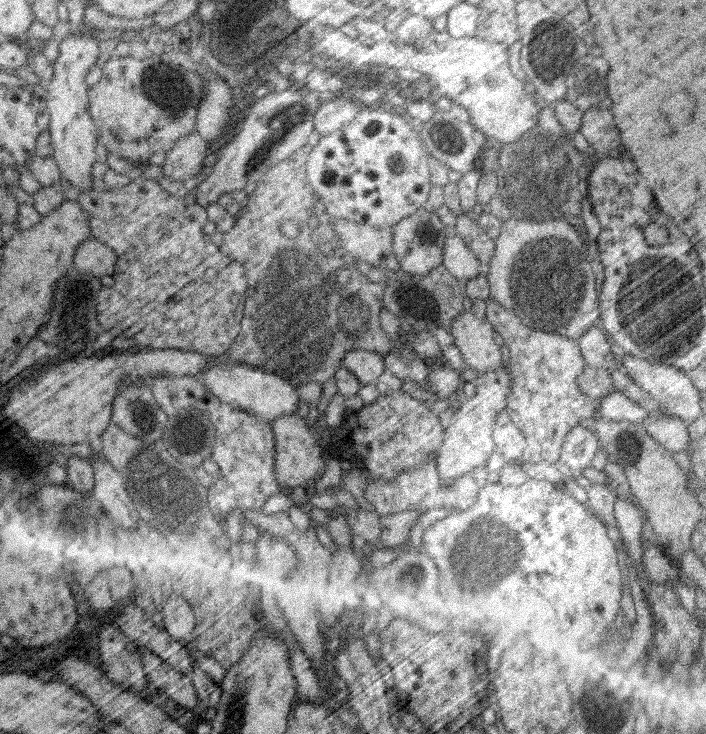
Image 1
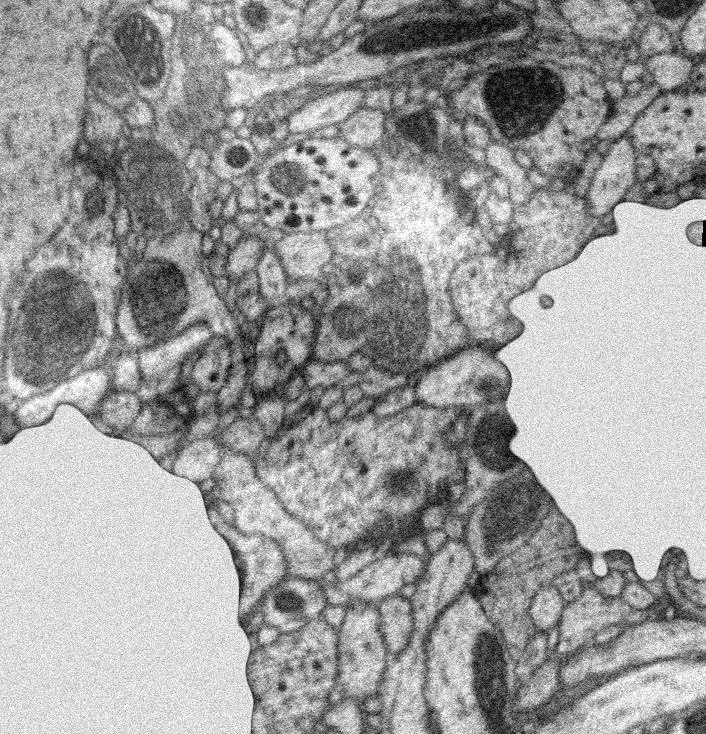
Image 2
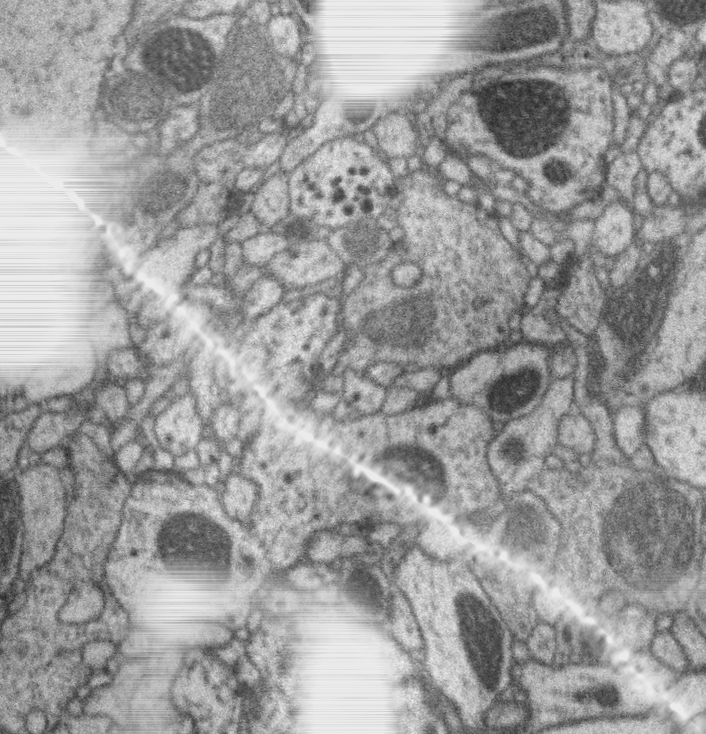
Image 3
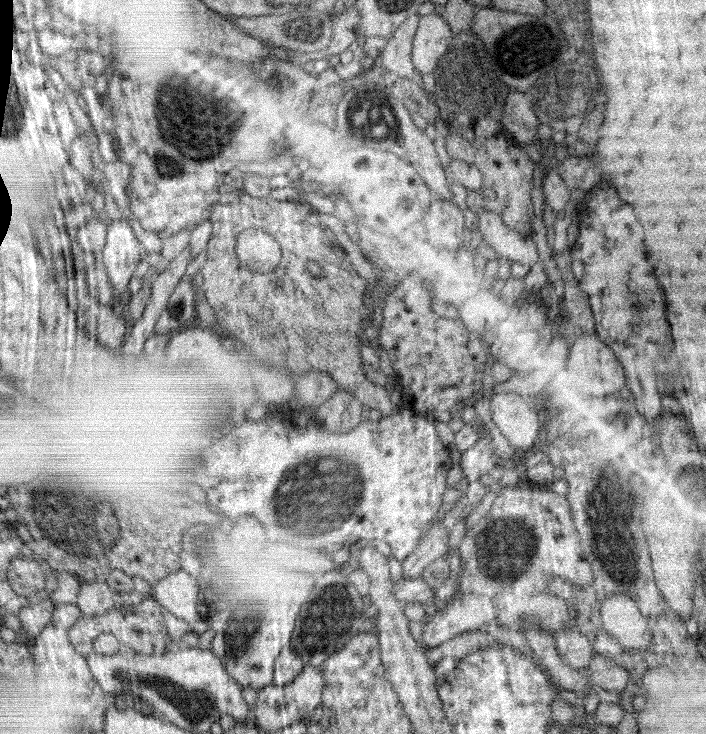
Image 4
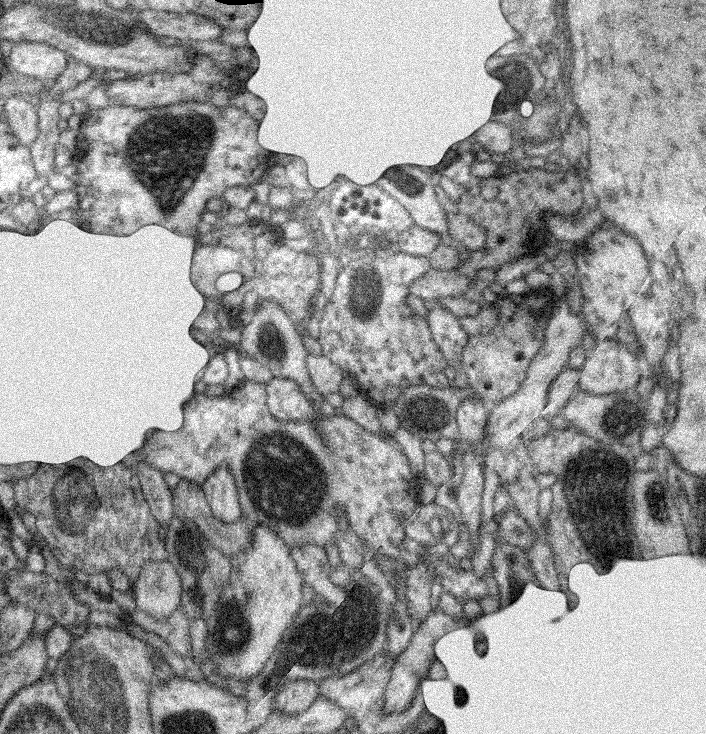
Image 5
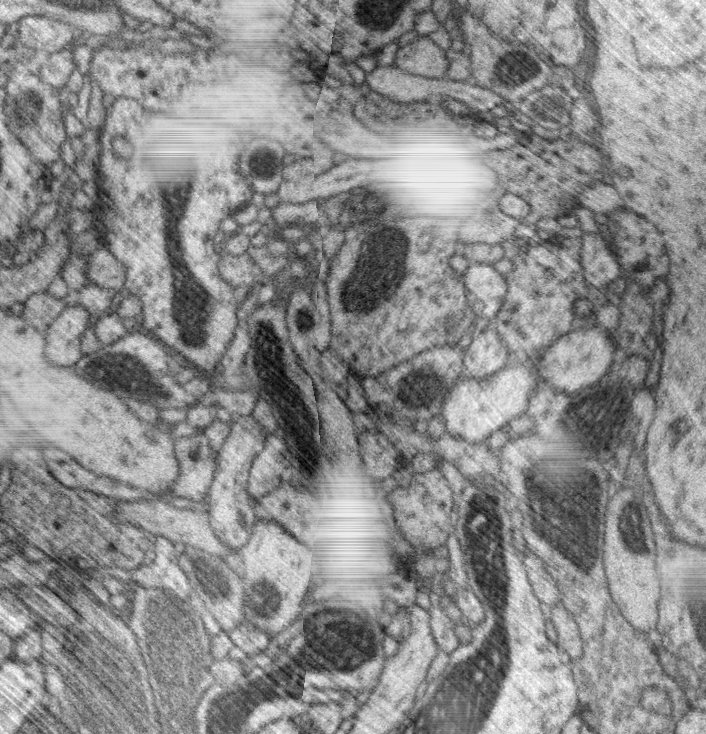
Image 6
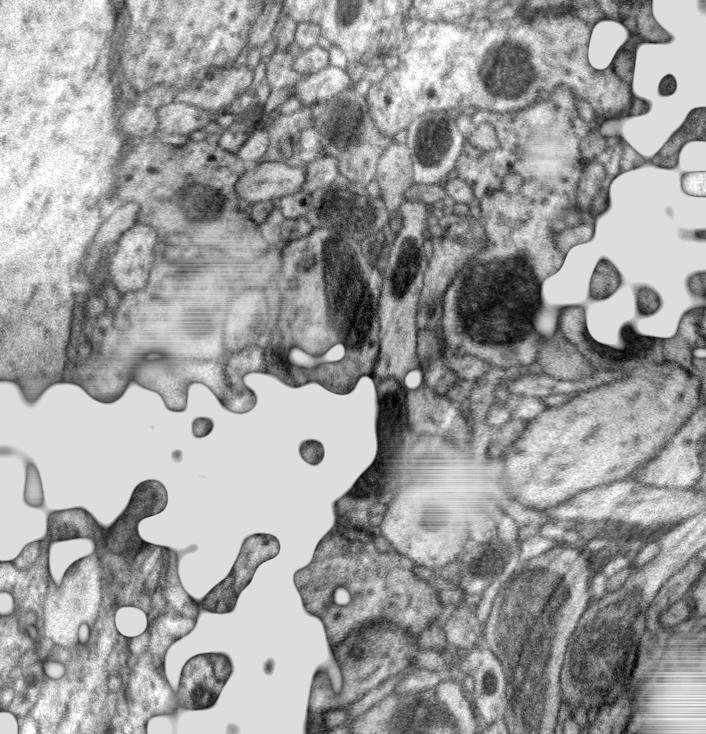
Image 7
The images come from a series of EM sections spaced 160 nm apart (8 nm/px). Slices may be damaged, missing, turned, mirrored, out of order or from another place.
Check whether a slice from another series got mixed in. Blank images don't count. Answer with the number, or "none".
none

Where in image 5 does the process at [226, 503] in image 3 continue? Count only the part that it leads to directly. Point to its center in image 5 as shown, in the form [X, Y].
[419, 606]

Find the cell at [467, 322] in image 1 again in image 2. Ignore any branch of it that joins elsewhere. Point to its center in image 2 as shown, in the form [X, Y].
[210, 372]

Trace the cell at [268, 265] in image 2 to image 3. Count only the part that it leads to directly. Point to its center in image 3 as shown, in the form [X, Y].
[265, 294]

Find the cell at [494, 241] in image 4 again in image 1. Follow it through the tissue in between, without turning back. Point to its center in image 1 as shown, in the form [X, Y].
[542, 271]

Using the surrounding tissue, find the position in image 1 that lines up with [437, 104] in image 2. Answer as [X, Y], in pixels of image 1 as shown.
[253, 113]

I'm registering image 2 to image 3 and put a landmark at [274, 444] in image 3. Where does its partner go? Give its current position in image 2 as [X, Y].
[294, 467]

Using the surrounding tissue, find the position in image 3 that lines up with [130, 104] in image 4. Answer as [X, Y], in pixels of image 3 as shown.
[594, 123]

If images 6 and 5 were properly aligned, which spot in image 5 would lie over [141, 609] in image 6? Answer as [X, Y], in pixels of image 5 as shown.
[131, 604]

